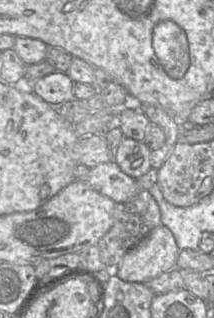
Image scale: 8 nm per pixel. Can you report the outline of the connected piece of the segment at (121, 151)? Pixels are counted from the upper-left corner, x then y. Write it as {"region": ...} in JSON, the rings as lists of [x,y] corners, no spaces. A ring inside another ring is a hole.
{"region":[[[124,137],[114,151],[114,160],[127,175],[138,179],[151,168],[151,149],[144,141]]]}

